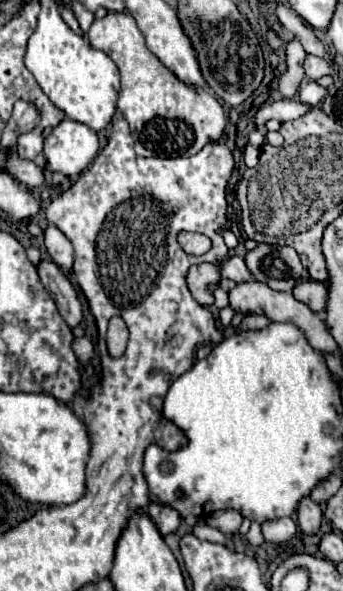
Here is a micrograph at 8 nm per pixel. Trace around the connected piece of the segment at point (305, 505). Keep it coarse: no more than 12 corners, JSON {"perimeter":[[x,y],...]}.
{"perimeter":[[311,498],[297,510],[299,530],[309,536],[321,528],[321,508]]}

